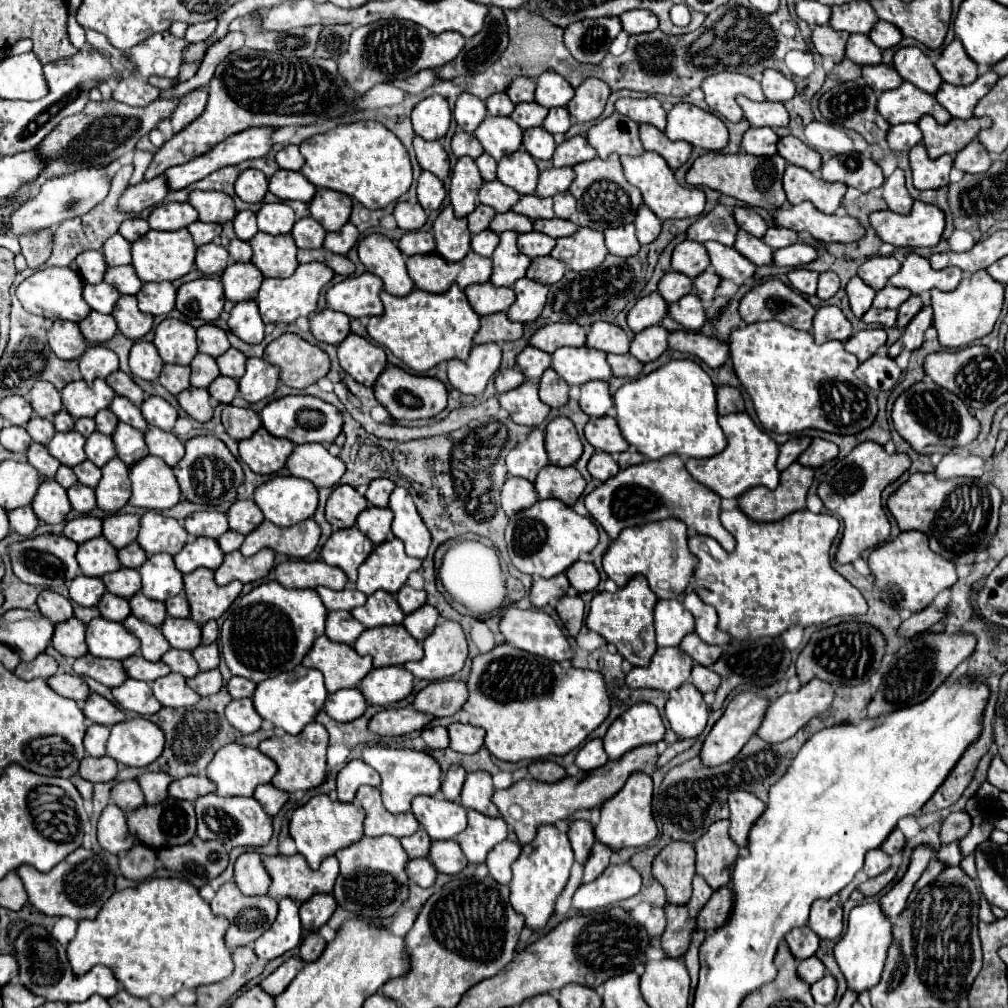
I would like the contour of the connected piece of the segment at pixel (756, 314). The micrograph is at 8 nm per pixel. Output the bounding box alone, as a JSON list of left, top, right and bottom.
[740,280,816,332]

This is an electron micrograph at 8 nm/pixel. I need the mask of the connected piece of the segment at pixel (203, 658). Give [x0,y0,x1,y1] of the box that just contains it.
[192,644,220,670]

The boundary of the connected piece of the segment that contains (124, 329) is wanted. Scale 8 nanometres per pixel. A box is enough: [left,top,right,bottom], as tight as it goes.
[112,296,154,340]

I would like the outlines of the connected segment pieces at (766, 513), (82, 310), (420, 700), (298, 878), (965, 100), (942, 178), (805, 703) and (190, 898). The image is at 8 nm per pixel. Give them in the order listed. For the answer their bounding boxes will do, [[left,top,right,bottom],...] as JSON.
[[738,462,814,522],[16,268,90,322],[414,680,468,716],[262,854,338,902],[936,70,1000,120],[910,144,954,190],[756,680,834,744],[68,878,234,1000]]

